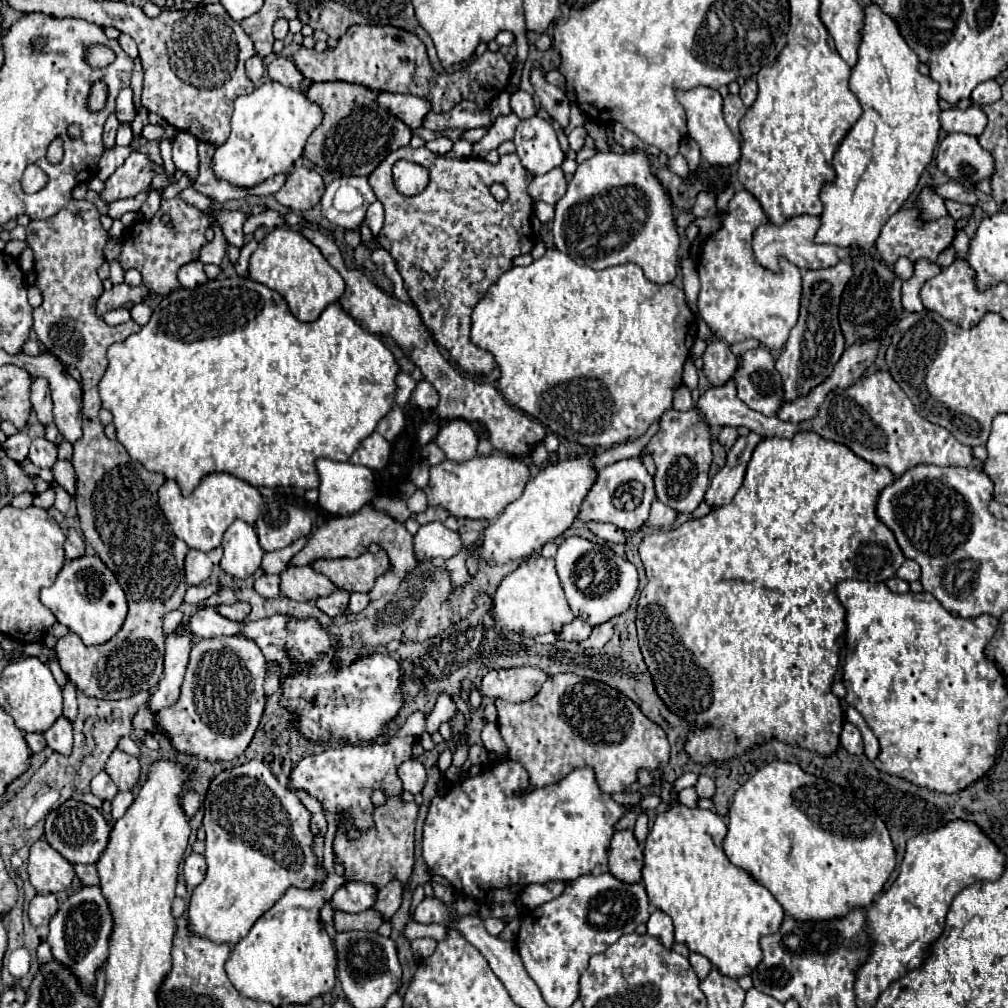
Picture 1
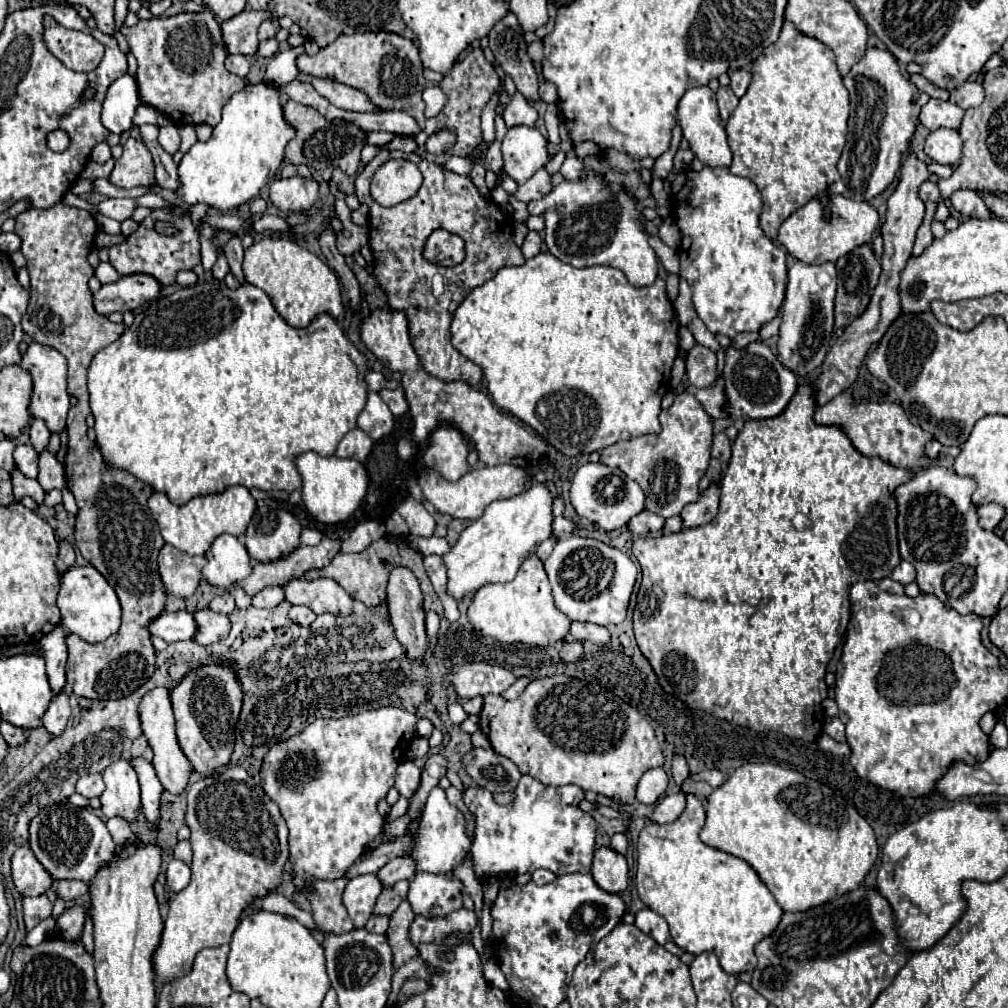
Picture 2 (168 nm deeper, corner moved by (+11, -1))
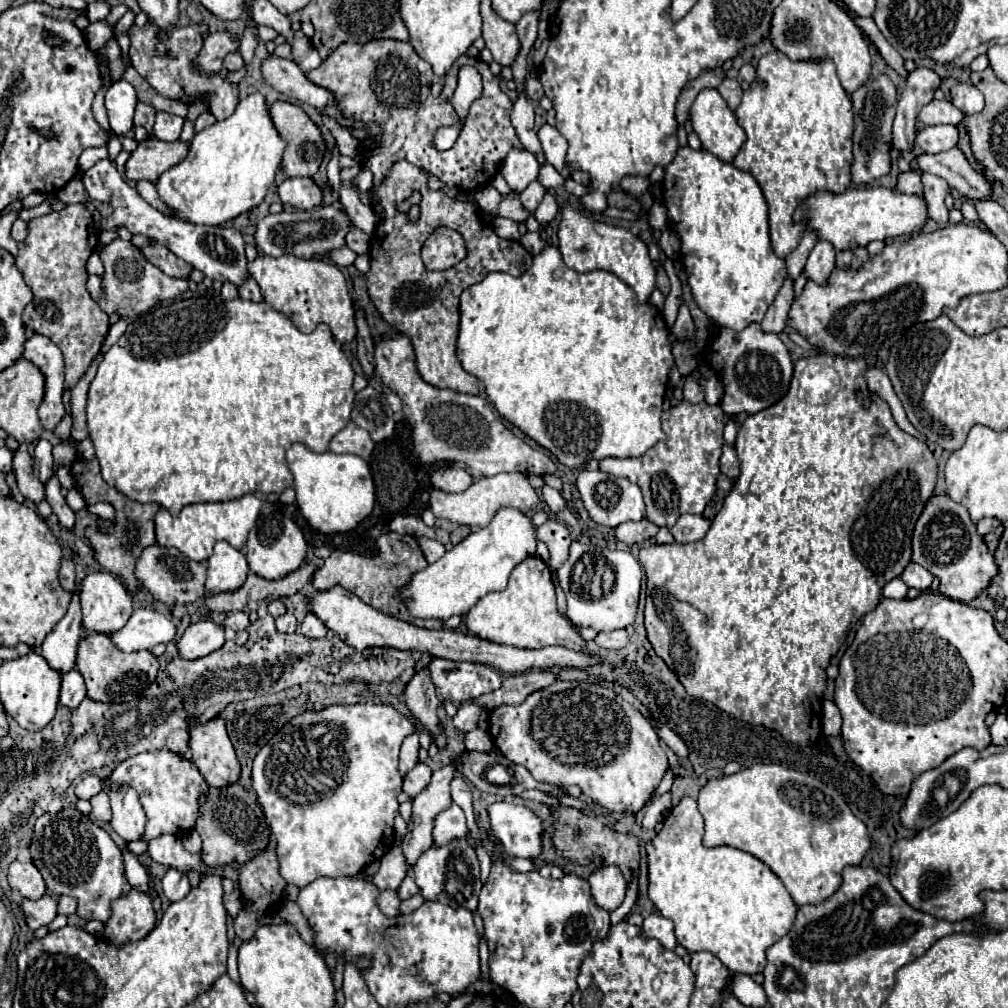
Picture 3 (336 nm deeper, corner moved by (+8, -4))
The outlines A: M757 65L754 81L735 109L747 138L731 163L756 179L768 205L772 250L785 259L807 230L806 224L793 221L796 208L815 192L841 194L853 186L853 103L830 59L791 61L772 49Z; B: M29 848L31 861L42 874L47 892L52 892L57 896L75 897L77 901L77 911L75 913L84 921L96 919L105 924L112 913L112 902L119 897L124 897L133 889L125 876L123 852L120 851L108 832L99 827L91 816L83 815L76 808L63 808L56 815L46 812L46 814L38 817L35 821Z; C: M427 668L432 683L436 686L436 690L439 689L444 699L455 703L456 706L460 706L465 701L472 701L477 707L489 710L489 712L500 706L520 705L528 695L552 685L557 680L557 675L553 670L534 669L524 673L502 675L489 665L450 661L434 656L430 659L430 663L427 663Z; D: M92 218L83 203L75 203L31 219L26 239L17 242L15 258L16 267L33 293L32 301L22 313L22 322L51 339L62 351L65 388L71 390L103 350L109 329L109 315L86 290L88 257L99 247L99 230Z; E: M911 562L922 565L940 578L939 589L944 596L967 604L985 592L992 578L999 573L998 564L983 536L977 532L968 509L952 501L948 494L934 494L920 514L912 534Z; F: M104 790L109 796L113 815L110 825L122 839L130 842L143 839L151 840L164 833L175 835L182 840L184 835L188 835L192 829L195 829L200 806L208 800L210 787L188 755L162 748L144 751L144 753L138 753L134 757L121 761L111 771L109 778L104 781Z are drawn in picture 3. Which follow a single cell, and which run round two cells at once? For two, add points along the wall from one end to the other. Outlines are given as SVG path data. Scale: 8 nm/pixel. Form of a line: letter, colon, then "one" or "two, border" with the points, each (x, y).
A: one
B: one
C: two, border (503, 675), (498, 688), (480, 694), (472, 701)
D: one
E: one
F: two, border (108, 778), (114, 785), (129, 786), (137, 793), (146, 819), (145, 838)

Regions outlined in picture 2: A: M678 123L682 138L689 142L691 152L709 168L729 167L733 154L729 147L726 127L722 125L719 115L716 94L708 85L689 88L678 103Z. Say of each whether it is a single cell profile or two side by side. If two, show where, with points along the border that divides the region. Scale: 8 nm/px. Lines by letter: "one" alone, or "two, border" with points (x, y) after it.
A: one

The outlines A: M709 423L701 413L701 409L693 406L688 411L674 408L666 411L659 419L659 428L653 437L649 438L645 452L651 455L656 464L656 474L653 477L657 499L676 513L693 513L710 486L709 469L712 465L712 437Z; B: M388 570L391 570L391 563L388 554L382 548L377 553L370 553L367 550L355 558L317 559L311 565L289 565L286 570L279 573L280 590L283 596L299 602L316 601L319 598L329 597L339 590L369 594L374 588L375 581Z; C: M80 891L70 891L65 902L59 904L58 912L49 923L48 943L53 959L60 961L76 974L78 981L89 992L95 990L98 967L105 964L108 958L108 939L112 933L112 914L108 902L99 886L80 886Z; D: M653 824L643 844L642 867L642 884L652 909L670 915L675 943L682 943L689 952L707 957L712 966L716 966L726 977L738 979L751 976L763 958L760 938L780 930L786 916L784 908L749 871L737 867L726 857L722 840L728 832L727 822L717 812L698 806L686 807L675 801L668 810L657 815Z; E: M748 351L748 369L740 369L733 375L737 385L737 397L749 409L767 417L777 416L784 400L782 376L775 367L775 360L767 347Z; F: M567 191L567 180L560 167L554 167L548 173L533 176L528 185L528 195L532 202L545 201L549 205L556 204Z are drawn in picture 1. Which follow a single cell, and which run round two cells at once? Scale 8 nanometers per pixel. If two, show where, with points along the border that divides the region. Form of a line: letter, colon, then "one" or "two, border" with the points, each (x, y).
A: one
B: two, border (311, 565), (317, 572), (325, 575), (339, 589)
C: one
D: one
E: one
F: one

